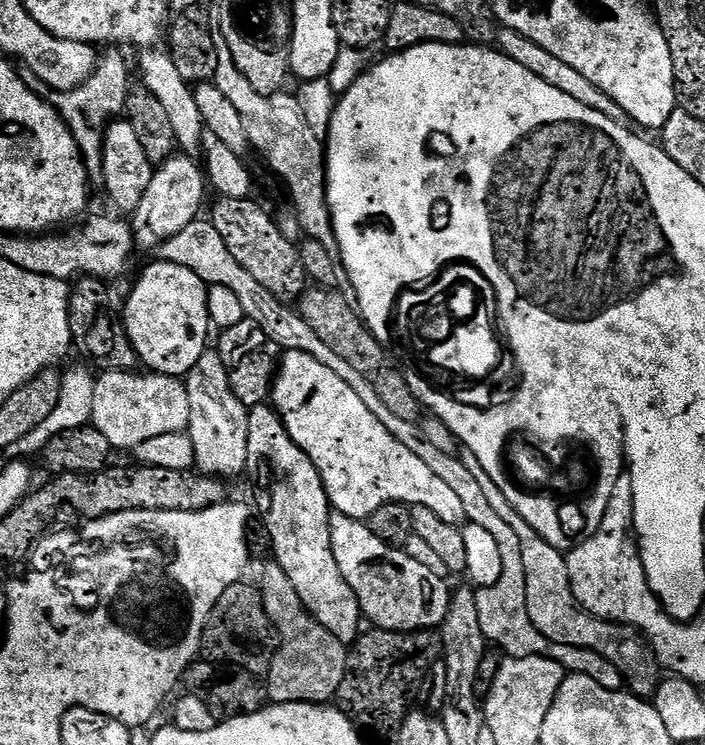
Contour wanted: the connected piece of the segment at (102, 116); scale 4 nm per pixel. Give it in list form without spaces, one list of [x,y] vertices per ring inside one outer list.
[[[108,50],[96,61],[96,69],[81,82],[77,88],[69,92],[53,91],[50,103],[60,117],[66,122],[70,134],[74,134],[74,142],[80,148],[84,165],[89,177],[103,177],[102,154],[104,153],[104,129],[113,118],[119,117],[126,106],[126,98],[130,91],[128,84],[128,64],[124,61],[123,51]]]

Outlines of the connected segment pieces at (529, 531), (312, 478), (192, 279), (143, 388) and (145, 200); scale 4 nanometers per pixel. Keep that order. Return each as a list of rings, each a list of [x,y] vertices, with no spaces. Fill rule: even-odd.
[[[461,447],[459,458],[462,466],[466,466],[466,470],[470,470],[474,478],[478,478],[478,486],[482,486],[490,506],[509,523],[514,534],[518,534],[518,542],[522,542],[522,564],[526,566],[526,608],[530,610],[530,620],[534,622],[536,629],[555,644],[589,648],[602,654],[606,662],[614,662],[614,666],[618,666],[632,695],[641,698],[655,697],[656,688],[662,679],[662,667],[649,641],[637,629],[627,624],[600,620],[584,611],[572,596],[565,553],[559,552],[554,546],[550,546],[550,542],[543,540],[538,530],[534,530],[534,526],[530,526],[530,522],[526,522],[526,518],[522,518],[522,514],[518,514],[518,510],[510,506],[510,502],[506,502],[506,494],[498,490],[494,478],[484,474],[482,462],[478,462],[478,458],[474,458],[468,448]]]
[[[271,403],[248,409],[246,450],[246,472],[252,475],[260,491],[264,528],[272,539],[275,563],[280,565],[286,578],[290,578],[294,590],[298,590],[298,598],[302,598],[309,614],[326,626],[326,630],[330,630],[338,642],[346,646],[355,644],[362,632],[360,603],[354,590],[350,590],[350,582],[342,578],[342,570],[338,570],[338,561],[334,559],[330,542],[333,509],[314,462],[310,462],[294,438],[290,438],[280,413]]]
[[[157,259],[136,280],[122,307],[124,329],[145,369],[164,376],[184,378],[209,347],[208,289],[194,270]]]
[[[104,370],[95,377],[94,406],[90,424],[102,434],[106,434],[106,438],[110,438],[113,449],[116,450],[120,450],[120,448],[135,450],[142,442],[146,442],[158,434],[166,434],[179,429],[188,423],[186,399],[180,398],[176,408],[172,408],[168,412],[166,405],[159,404],[160,396],[156,393],[161,381],[152,374],[136,375],[135,371]]]
[[[177,154],[171,156],[153,171],[150,187],[138,202],[136,211],[131,213],[130,223],[135,243],[144,248],[159,249],[164,241],[174,238],[178,230],[190,226],[200,215],[200,207],[204,204],[204,186],[206,188],[206,172],[199,163],[191,160],[191,155]]]

